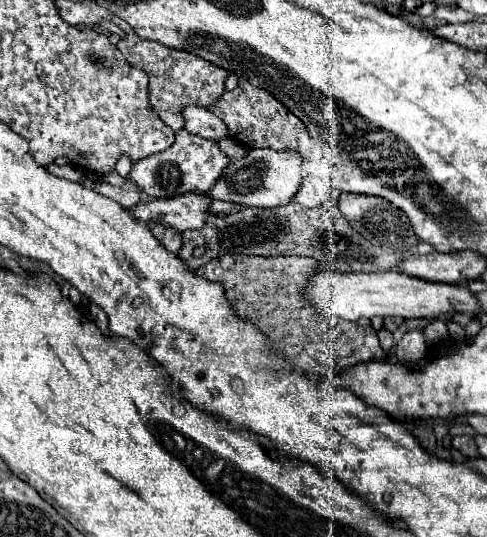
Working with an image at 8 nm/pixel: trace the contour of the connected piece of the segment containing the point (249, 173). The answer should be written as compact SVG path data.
M251 149L243 159L239 161L231 161L227 165L227 169L223 169L223 177L219 177L219 181L215 181L215 187L209 191L211 199L219 199L219 201L229 201L229 203L237 203L237 205L245 205L245 207L279 207L279 205L287 205L295 193L299 191L301 185L301 177L299 177L299 169L301 169L303 159L299 157L297 151L273 151L273 149Z

